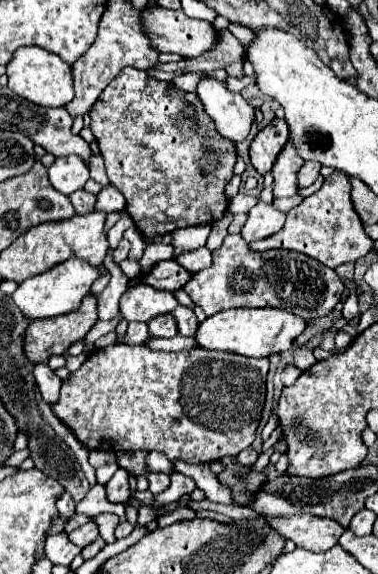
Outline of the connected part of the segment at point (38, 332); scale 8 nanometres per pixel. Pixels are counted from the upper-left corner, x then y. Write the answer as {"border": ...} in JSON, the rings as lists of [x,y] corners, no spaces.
{"border":[[[87,295],[81,301],[81,307],[77,311],[71,311],[69,315],[31,321],[25,331],[25,357],[37,365],[37,363],[47,363],[49,357],[53,357],[53,355],[65,355],[67,349],[75,341],[85,339],[87,331],[95,325],[95,321],[97,321],[97,297],[93,297],[93,295]]]}

